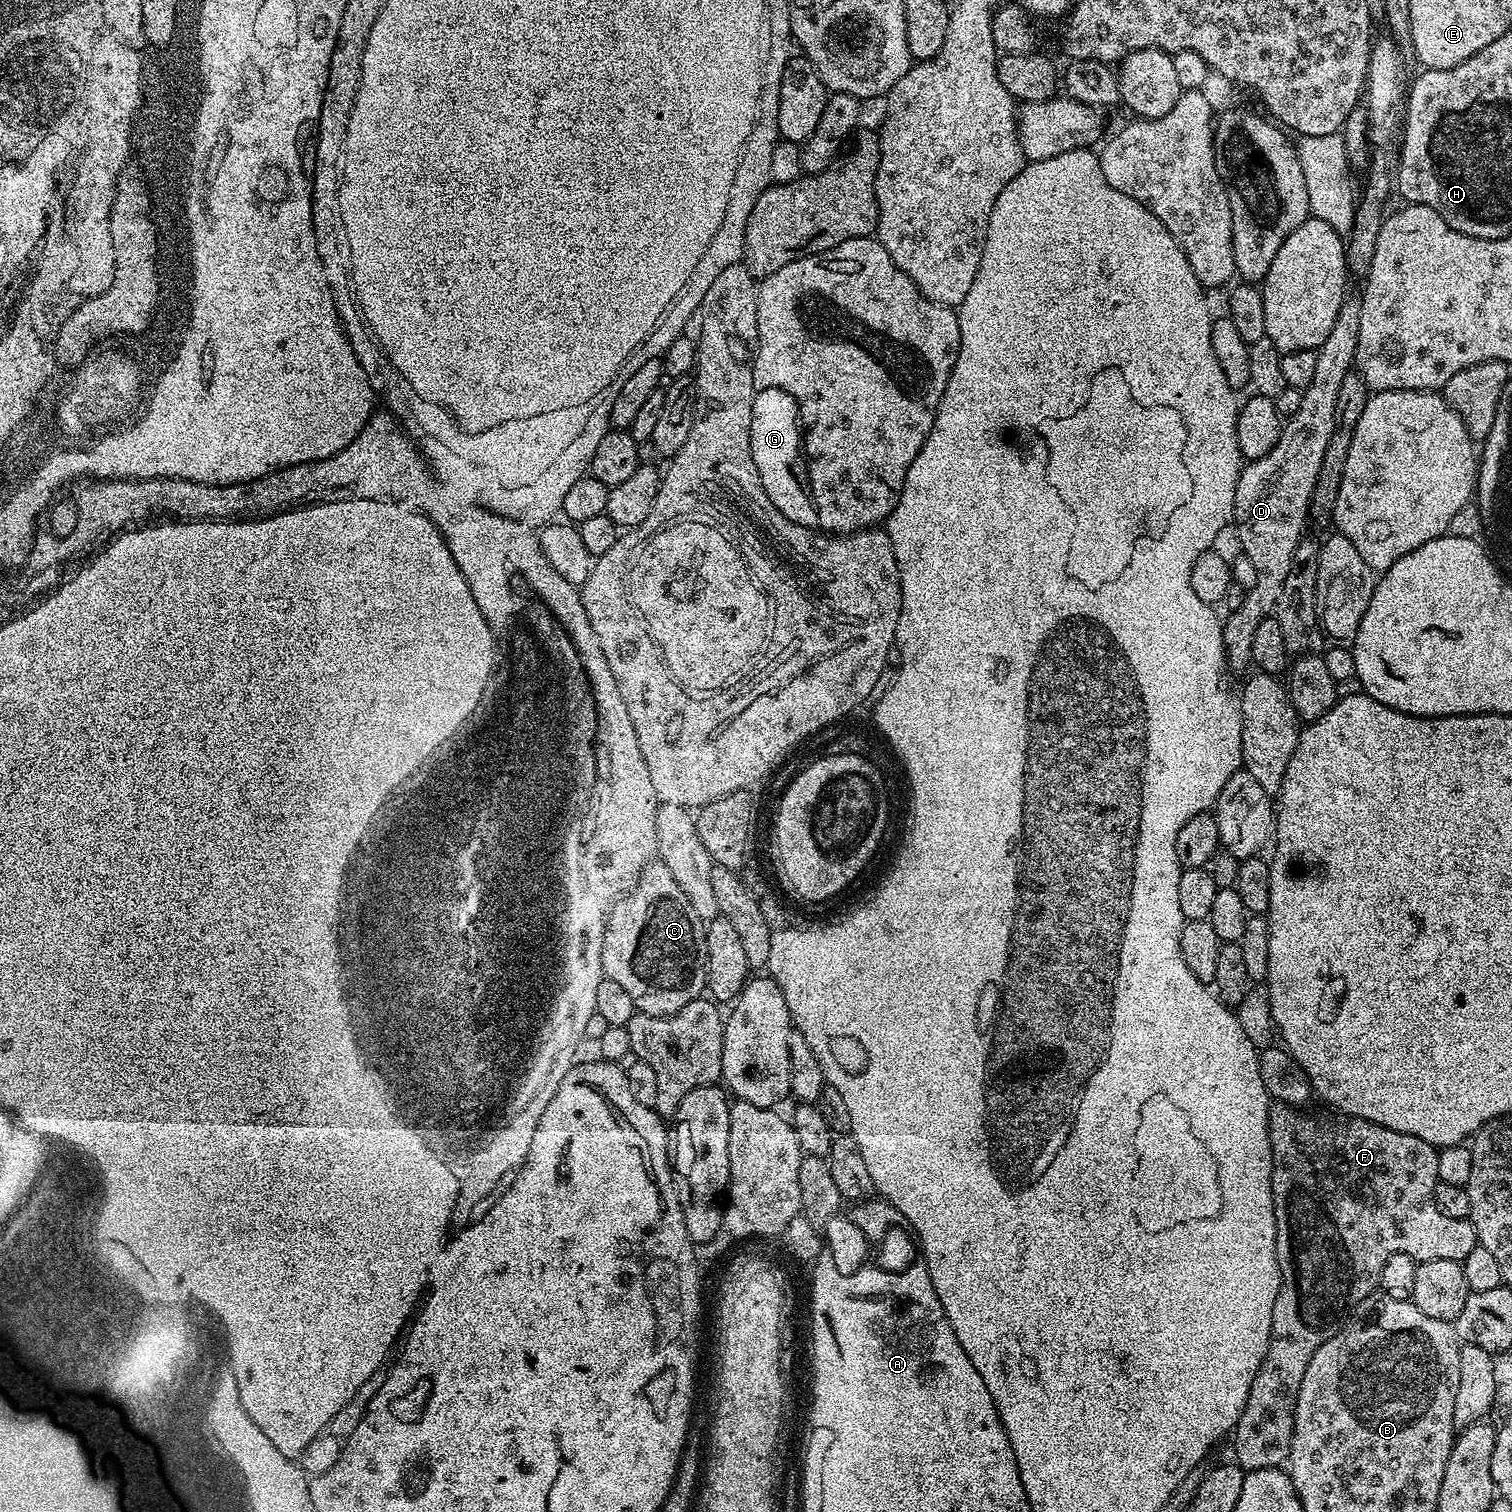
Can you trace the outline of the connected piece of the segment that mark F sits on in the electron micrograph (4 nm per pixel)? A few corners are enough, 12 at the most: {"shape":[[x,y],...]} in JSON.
{"shape":[[1268,1109],[1280,1289],[1231,1433],[1292,1449],[1314,1350],[1394,1254],[1463,1262],[1438,1149]]}

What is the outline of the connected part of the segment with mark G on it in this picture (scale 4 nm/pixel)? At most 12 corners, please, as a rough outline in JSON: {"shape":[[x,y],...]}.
{"shape":[[778,387],[751,404],[754,466],[770,502],[816,528],[816,504],[794,466],[797,400]]}

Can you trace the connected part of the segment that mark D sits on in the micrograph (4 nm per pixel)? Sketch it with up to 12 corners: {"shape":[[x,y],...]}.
{"shape":[[1359,295],[1316,349],[1302,406],[1234,490],[1239,551],[1258,574],[1223,621],[1231,671],[1275,613],[1338,389],[1356,363]]}

